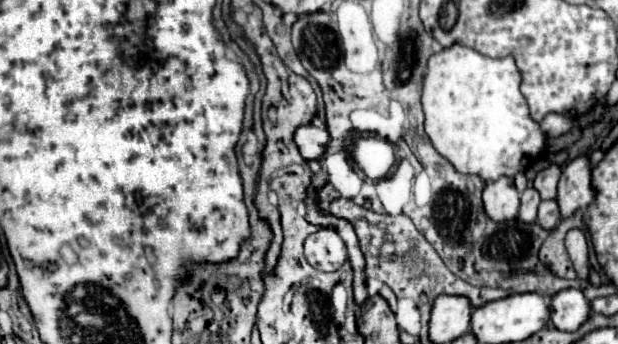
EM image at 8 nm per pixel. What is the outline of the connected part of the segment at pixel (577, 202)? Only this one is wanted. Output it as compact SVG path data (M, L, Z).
M579 155L565 165L557 193L557 203L563 217L571 217L577 209L585 209L595 201L597 191L593 187L591 171L593 167L589 155Z

